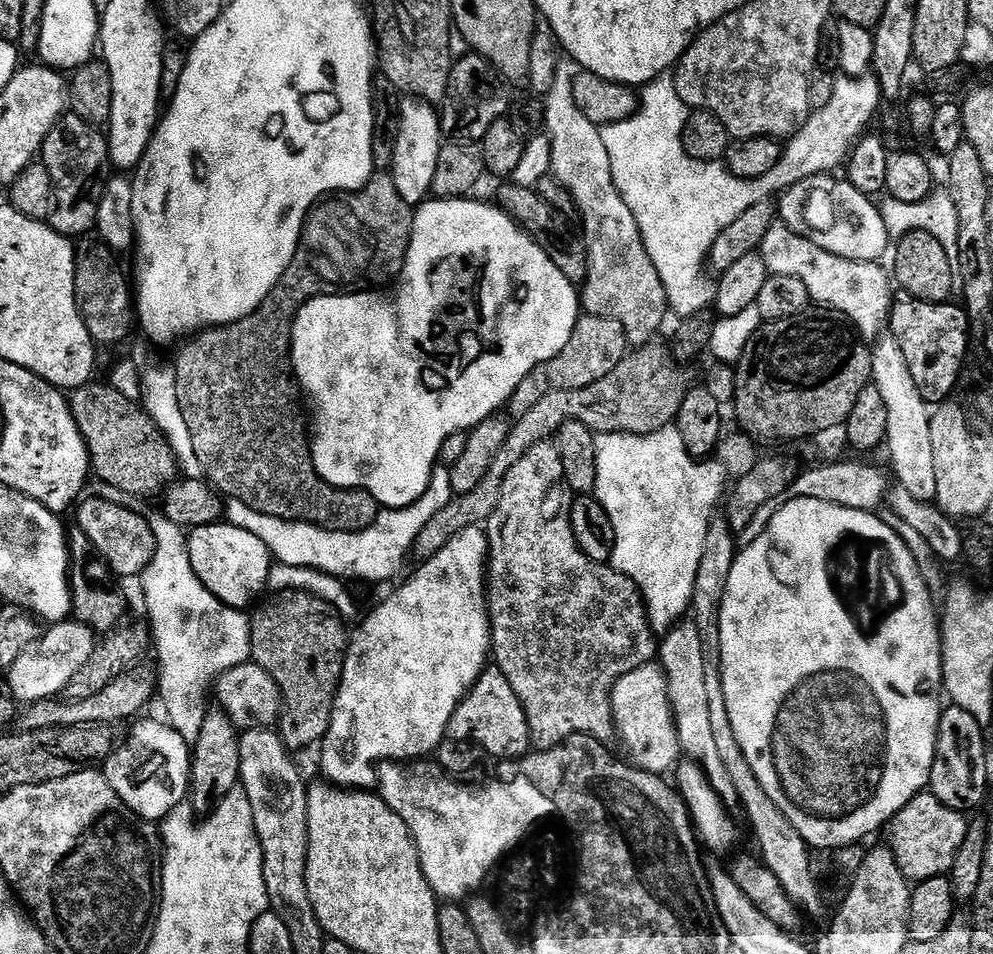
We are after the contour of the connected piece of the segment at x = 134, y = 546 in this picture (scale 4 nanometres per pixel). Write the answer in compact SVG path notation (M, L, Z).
M101 498L93 499L81 499L75 509L76 520L80 523L85 538L96 547L97 554L113 568L109 569L117 577L139 577L156 548L149 521L145 517L140 517L138 513L131 512L130 507L123 504L115 504Z

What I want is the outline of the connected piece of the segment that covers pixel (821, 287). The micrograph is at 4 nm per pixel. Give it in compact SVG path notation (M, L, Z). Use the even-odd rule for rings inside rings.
M774 222L766 234L766 238L758 249L769 273L774 276L798 278L802 286L806 286L809 297L816 300L817 305L839 314L865 341L872 339L880 331L889 327L889 316L892 313L893 281L884 273L883 263L870 260L847 260L838 254L830 254L822 250L807 235L799 231L791 232L784 222Z

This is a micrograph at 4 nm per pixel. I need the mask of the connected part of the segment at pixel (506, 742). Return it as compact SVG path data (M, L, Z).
M495 666L485 667L476 684L467 692L448 723L447 735L453 740L469 740L476 744L484 740L481 753L497 756L500 760L519 761L529 755L531 734L522 702L511 689L502 670Z

